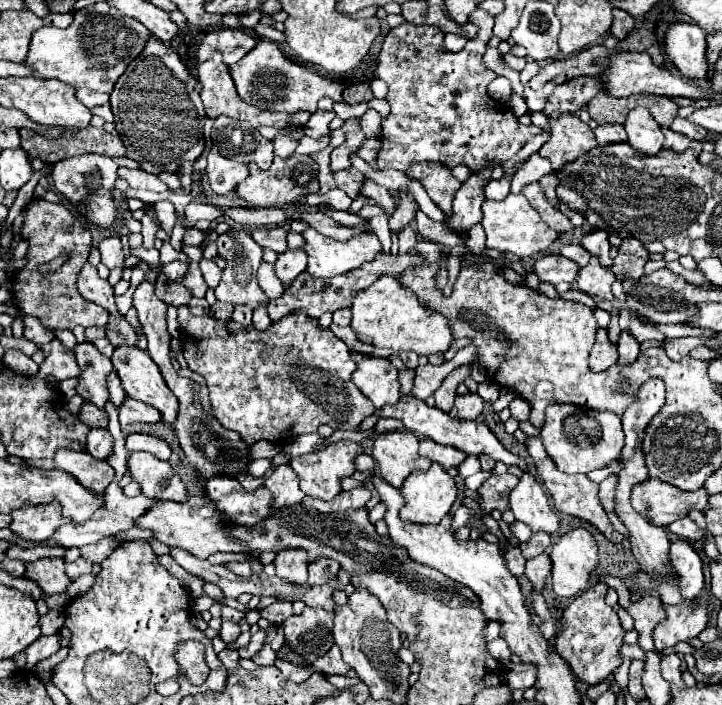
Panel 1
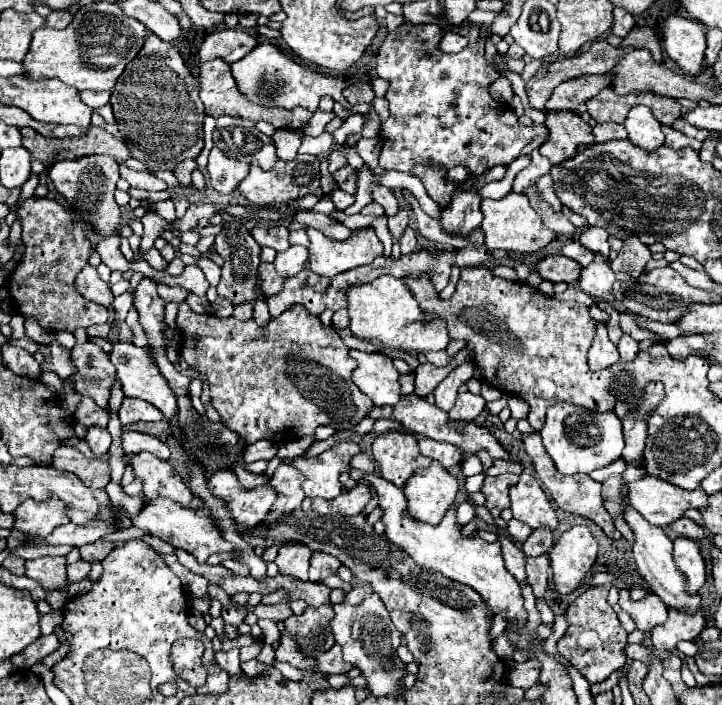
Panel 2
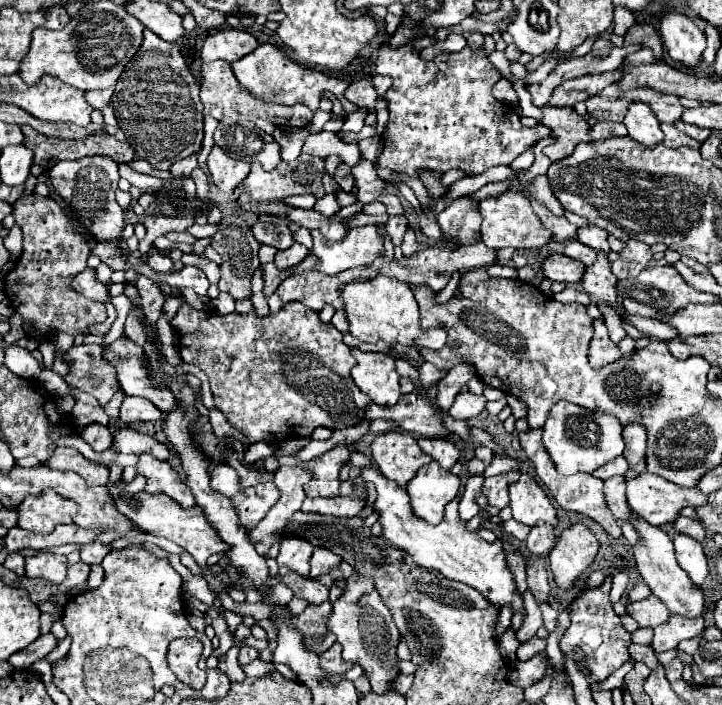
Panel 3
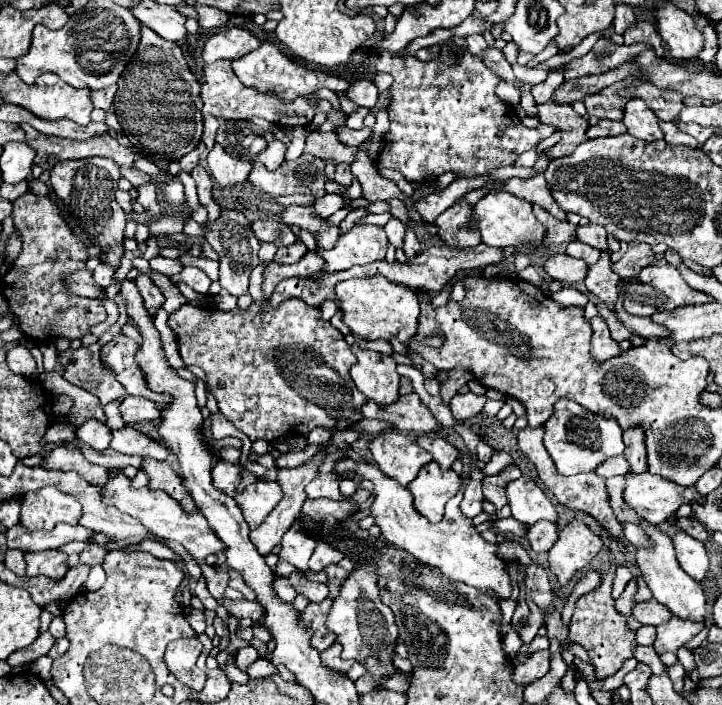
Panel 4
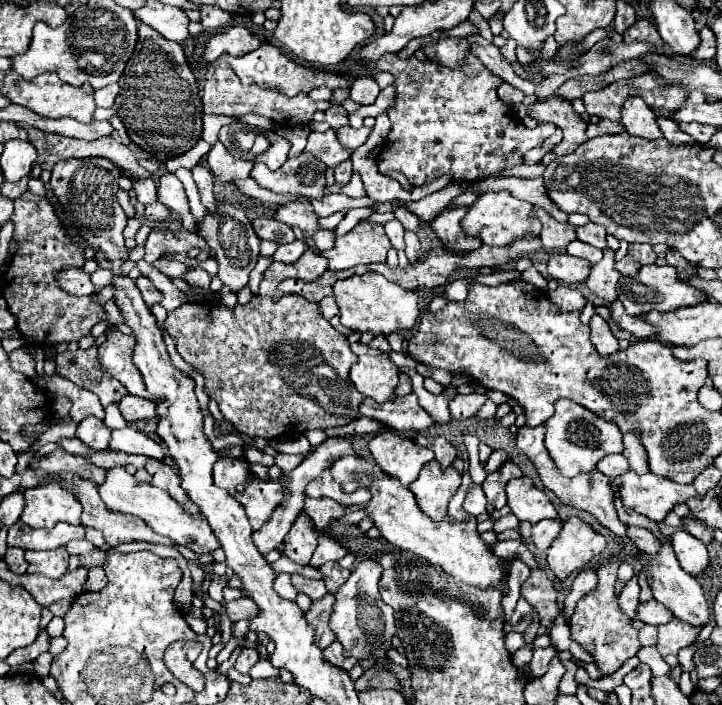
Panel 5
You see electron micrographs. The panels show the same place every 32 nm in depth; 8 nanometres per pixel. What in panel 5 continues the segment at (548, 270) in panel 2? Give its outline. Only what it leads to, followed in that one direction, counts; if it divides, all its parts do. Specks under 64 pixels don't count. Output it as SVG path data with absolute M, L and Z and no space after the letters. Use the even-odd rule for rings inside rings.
M554 254L548 260L548 274L564 284L578 284L588 278L592 264L570 254Z

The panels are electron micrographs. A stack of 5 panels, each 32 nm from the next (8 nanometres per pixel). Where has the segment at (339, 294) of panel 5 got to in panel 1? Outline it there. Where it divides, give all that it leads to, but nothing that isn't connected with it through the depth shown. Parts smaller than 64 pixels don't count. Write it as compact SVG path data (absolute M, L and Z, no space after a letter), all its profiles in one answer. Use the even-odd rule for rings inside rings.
M384 276L378 278L366 290L358 290L352 298L352 330L360 336L368 336L374 340L378 348L390 348L394 352L414 350L416 354L432 354L446 352L452 342L452 334L448 328L448 320L442 314L426 310L414 292L406 290L396 278Z

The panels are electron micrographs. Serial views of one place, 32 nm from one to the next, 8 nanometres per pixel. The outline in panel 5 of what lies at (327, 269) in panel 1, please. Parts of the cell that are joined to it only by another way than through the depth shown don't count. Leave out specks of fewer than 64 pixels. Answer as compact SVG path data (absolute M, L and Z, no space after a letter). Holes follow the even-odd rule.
M364 220L346 236L338 238L334 248L326 250L324 256L328 258L328 270L348 270L360 264L386 262L390 248L384 226Z

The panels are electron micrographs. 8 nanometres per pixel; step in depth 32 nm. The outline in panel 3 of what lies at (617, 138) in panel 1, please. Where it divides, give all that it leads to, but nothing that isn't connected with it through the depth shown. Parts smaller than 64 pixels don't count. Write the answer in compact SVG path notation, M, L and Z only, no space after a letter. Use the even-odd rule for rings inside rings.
M598 122L596 126L590 128L590 138L600 140L600 138L612 138L612 136L624 136L626 126L618 122Z

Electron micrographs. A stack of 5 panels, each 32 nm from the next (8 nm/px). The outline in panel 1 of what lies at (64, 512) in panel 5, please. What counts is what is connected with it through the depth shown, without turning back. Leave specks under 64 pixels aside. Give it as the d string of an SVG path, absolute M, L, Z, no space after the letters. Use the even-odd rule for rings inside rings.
M26 502L22 508L10 512L10 516L12 516L10 530L22 540L36 540L36 542L48 540L60 524L70 522L68 518L62 516L62 506L58 506L58 502L38 506Z

